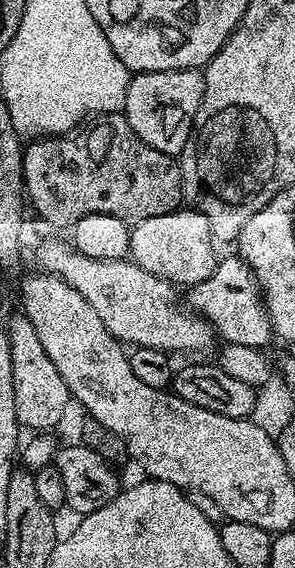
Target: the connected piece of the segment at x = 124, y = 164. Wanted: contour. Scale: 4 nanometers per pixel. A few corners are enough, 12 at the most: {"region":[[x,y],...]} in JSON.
{"region":[[125,123],[107,173],[86,127],[24,148],[41,220],[134,223],[184,204],[178,160]]}

